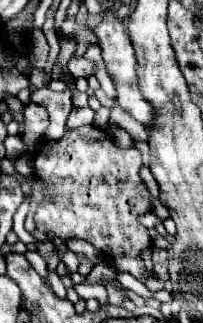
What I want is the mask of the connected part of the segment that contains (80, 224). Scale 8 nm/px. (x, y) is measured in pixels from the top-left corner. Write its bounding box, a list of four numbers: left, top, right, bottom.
[34,125,154,283]

